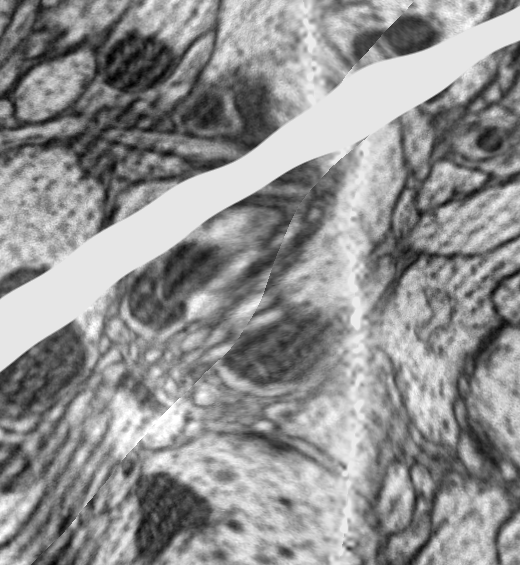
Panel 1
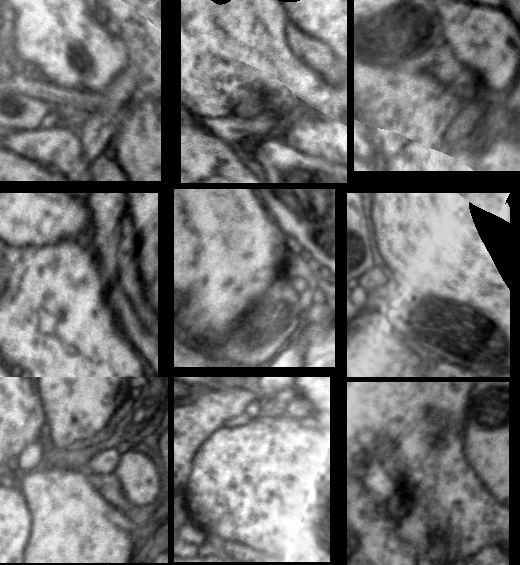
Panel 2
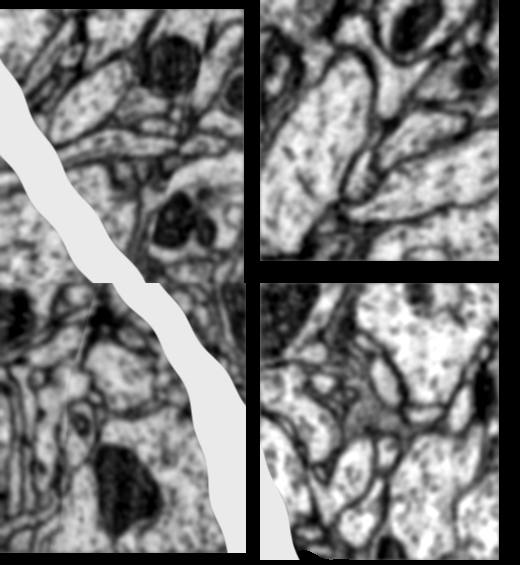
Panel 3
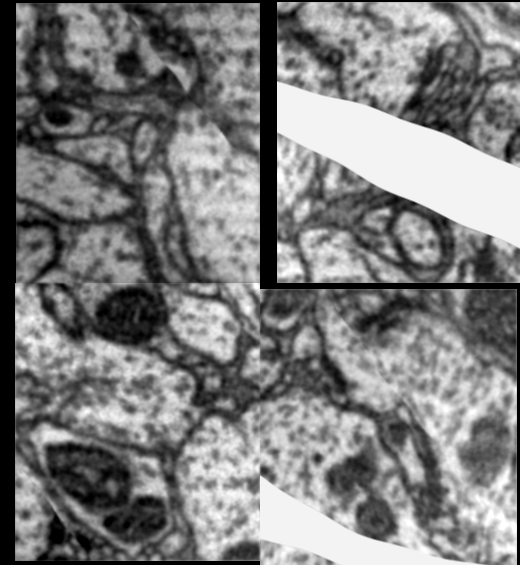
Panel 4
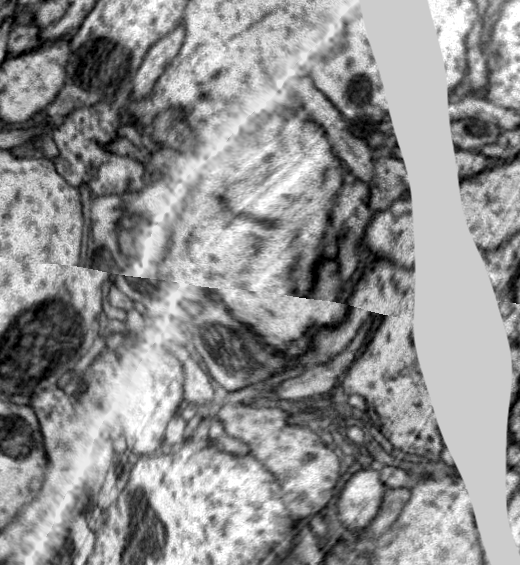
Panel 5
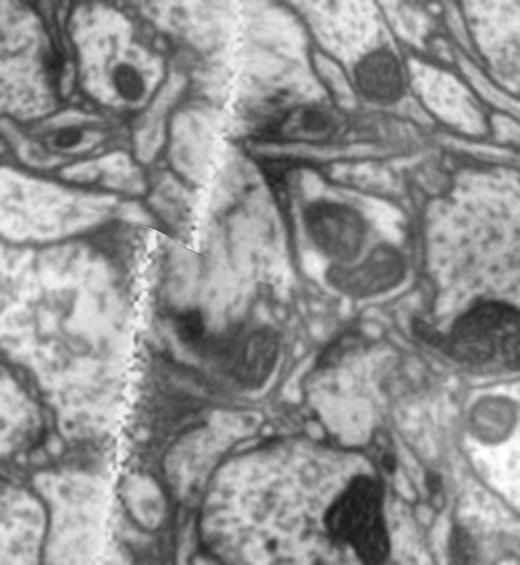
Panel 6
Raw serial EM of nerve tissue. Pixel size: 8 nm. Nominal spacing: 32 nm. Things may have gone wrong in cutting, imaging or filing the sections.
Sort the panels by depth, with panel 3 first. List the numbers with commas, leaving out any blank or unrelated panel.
3, 1, 6, 5, 2, 4

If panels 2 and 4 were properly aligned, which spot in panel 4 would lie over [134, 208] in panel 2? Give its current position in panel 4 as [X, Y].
[181, 201]

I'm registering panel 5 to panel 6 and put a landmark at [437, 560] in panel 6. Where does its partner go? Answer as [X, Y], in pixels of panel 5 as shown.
[83, 561]

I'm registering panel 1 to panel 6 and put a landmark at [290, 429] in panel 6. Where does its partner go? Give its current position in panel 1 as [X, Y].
[225, 427]

